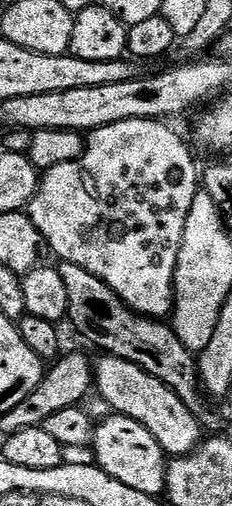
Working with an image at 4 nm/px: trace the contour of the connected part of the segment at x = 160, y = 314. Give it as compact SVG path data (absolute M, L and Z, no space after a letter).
M140 118L139 120L123 120L119 124L111 124L92 131L84 143L84 150L79 157L67 163L55 164L54 167L40 175L37 191L27 207L29 219L41 233L42 243L48 249L50 246L62 258L62 263L83 268L88 274L98 278L100 282L105 282L107 288L114 290L122 303L128 306L133 313L152 320L164 319L170 313L174 303L173 275L176 270L177 249L181 246L185 218L188 216L195 197L195 190L193 190L193 158L189 155L188 148L181 143L180 136L169 126L172 125L161 120Z

